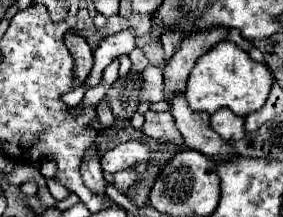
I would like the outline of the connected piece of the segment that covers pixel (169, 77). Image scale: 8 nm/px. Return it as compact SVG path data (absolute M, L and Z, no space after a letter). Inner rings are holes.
M206 30L198 34L192 34L182 40L176 54L170 58L170 62L164 68L164 102L170 102L172 92L184 92L186 80L198 60L204 52L208 52L216 42L224 40L228 36L228 30Z

